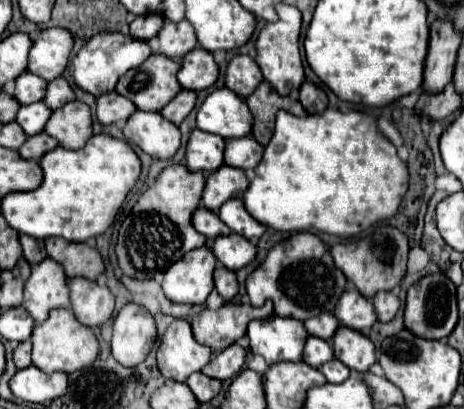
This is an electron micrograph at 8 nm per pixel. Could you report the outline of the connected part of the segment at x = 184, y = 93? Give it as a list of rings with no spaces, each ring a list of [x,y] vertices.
[[[182,89],[160,113],[168,121],[172,121],[174,125],[180,125],[186,119],[186,115],[194,109],[194,105],[196,105],[196,93],[188,91],[188,89]]]

